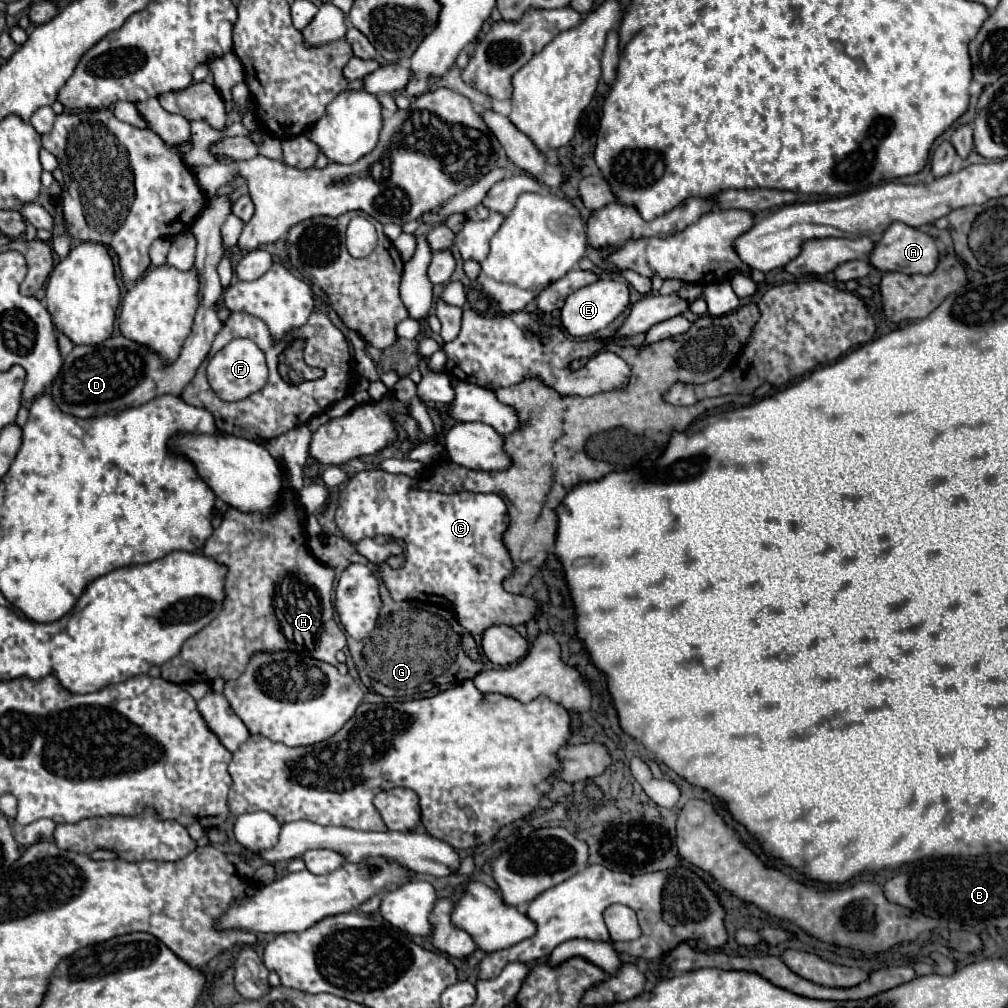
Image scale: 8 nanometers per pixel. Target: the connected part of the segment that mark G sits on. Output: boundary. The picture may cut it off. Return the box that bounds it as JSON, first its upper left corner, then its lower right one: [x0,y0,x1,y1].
[348,587,484,697]

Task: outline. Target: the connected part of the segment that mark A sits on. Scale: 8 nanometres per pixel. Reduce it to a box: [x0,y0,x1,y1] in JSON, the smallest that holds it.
[870,223,940,275]

